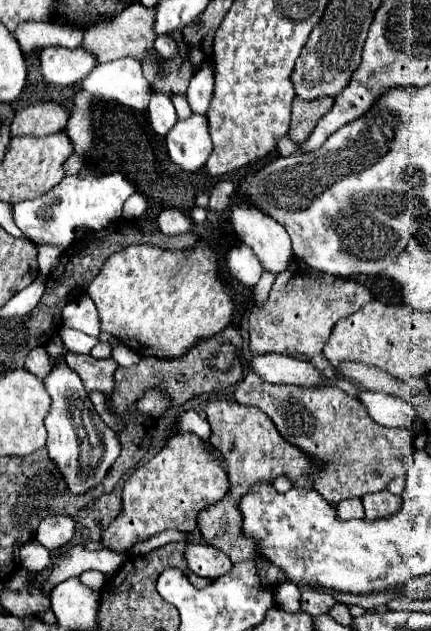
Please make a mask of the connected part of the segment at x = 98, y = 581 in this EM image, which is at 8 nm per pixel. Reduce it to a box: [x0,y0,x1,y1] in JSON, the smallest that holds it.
[80,570,104,590]

